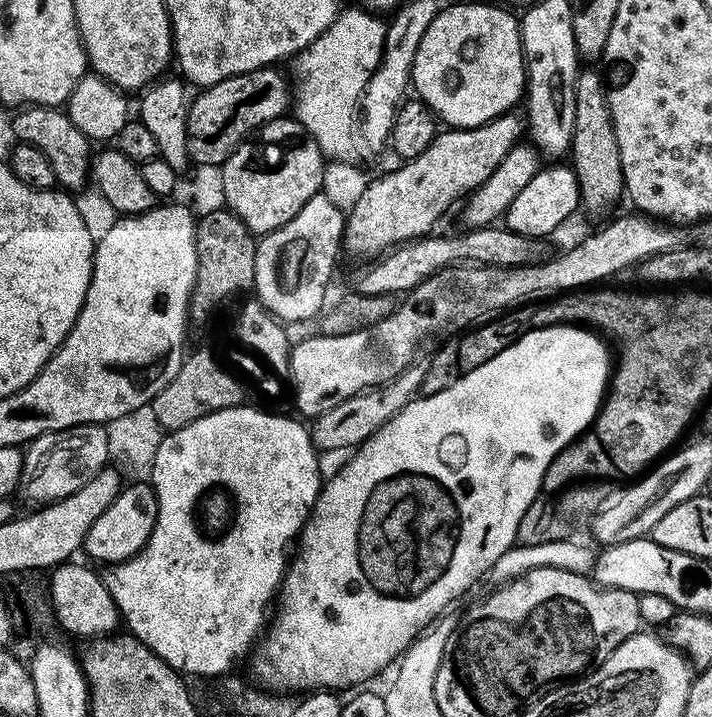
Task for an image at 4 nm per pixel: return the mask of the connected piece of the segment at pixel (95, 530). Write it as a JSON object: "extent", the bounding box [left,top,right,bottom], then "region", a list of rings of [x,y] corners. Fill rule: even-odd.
{"extent":[83,482,156,566],"region":[[[148,482],[129,483],[127,486],[121,487],[114,502],[110,502],[110,506],[106,506],[106,510],[102,510],[98,522],[94,522],[94,526],[90,526],[84,539],[83,551],[88,552],[89,561],[101,560],[104,566],[123,564],[124,561],[141,552],[155,525],[156,491]]]}

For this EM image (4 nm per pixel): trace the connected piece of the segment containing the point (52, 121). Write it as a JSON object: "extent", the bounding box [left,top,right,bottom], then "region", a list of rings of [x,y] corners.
{"extent":[11,106,94,190],"region":[[[25,106],[11,117],[11,122],[19,143],[34,146],[42,150],[42,154],[46,154],[46,159],[54,170],[56,183],[61,189],[80,190],[89,183],[90,161],[94,152],[93,149],[88,149],[91,148],[90,142],[82,134],[82,130],[78,130],[78,126],[70,122],[67,111],[59,107]]]}

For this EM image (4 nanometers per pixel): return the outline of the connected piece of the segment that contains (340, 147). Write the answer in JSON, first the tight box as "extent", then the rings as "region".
{"extent":[291,6,388,161],"region":[[[363,6],[345,7],[323,36],[291,59],[293,74],[300,80],[300,94],[292,100],[292,114],[315,141],[325,159],[343,161],[348,134],[355,133],[358,105],[364,88],[380,65],[388,24]]]}

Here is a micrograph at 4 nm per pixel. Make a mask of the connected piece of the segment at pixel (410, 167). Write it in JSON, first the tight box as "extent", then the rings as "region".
{"extent":[343,114,526,259],"region":[[[507,114],[476,128],[466,130],[447,129],[437,133],[432,144],[415,160],[401,163],[398,169],[374,180],[371,179],[360,199],[347,213],[344,227],[343,251],[360,258],[375,259],[390,249],[429,235],[434,224],[443,216],[450,204],[460,196],[472,194],[498,168],[502,158],[521,143],[526,124],[516,114]]]}

